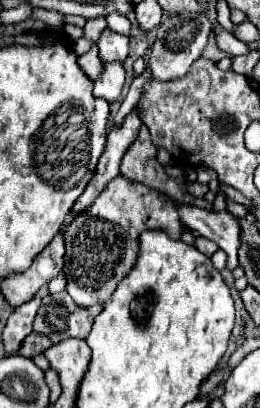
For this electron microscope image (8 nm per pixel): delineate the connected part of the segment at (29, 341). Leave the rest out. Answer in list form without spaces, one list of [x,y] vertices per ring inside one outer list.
[[[31,333],[25,337],[25,341],[21,343],[21,349],[17,351],[21,357],[33,357],[37,353],[43,353],[47,349],[49,343],[49,337],[41,335],[41,333]]]

